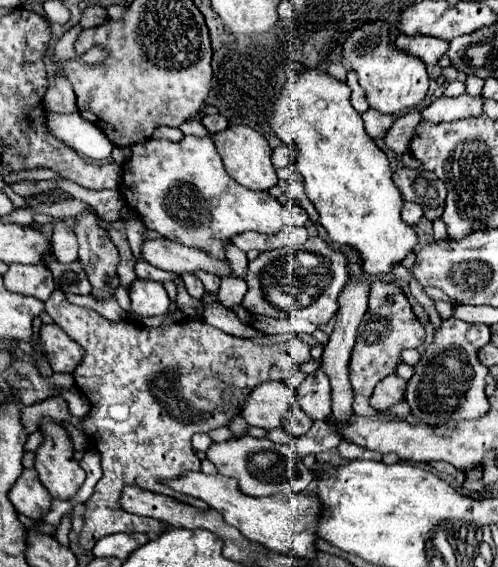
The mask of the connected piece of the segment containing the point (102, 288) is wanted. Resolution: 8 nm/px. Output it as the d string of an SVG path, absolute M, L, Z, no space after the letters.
M84 210L82 214L76 216L74 234L78 238L78 260L82 262L82 268L92 284L92 296L112 298L112 294L106 288L106 280L116 276L116 264L120 262L120 256L118 256L116 246L110 240L104 240L104 236L108 236L108 230L98 222L98 218L90 210Z

